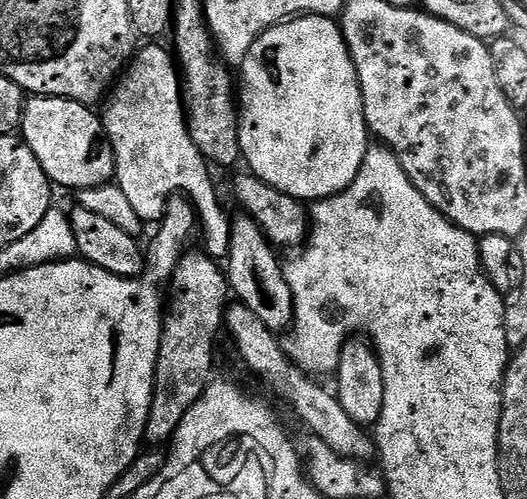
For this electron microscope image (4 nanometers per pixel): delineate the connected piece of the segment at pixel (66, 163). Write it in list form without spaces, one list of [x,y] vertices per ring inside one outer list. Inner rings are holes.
[[[33,96],[24,106],[22,118],[22,140],[34,151],[38,163],[42,163],[42,171],[46,171],[48,180],[53,186],[79,191],[107,185],[115,178],[116,160],[112,154],[112,144],[104,135],[104,122],[99,116],[92,114],[89,106],[77,101],[67,101],[65,97]]]

